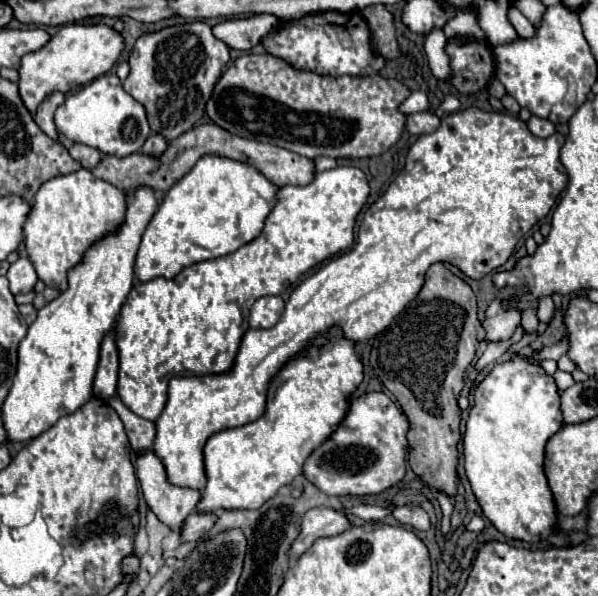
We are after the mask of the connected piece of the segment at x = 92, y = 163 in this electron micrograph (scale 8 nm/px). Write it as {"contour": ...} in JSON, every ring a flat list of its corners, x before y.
{"contour":[[74,143,70,147,70,155,84,167,84,169,94,169,98,163,100,163,100,151,94,149,94,147,88,147,88,145,80,145,80,143]]}

